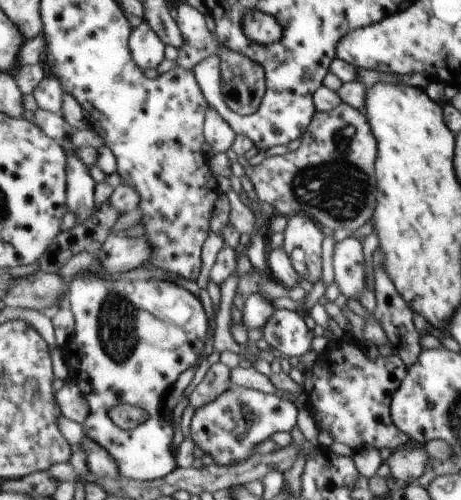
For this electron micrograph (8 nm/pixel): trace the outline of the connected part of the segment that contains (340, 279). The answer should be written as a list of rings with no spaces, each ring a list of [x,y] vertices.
[[[355,237],[336,242],[333,254],[334,282],[342,294],[359,299],[363,291],[363,250]]]

